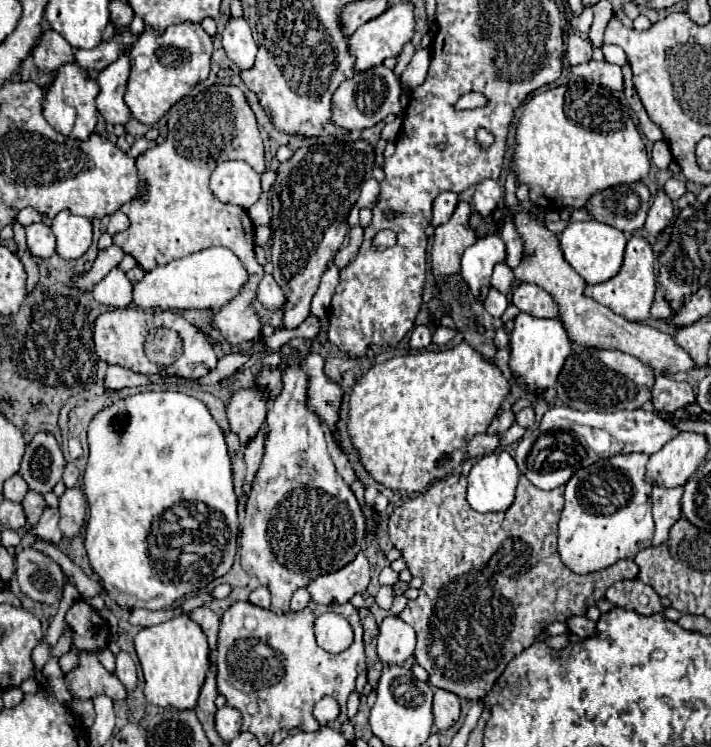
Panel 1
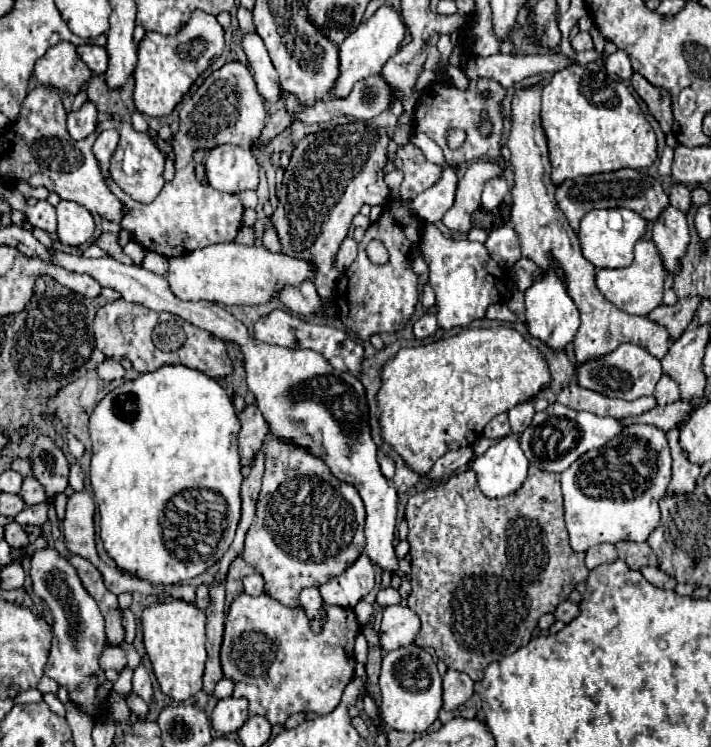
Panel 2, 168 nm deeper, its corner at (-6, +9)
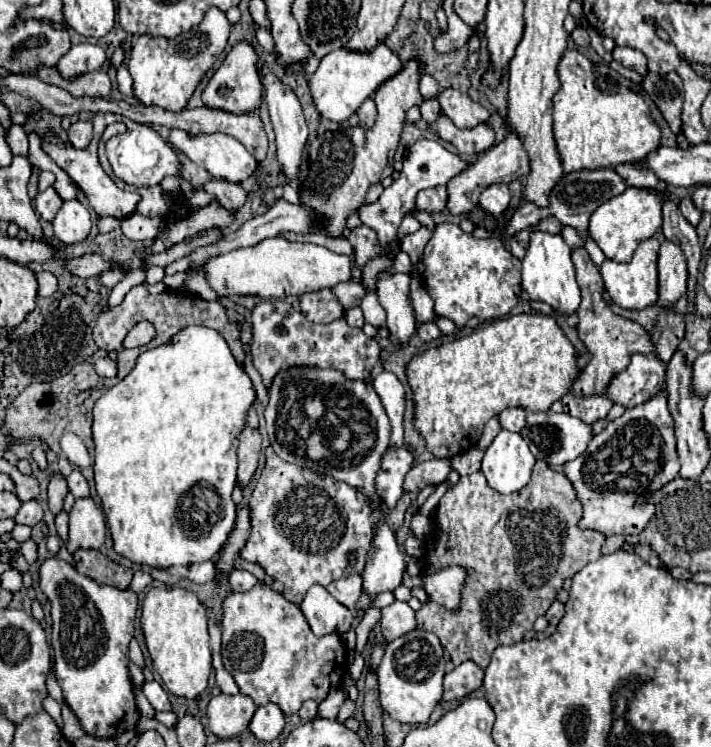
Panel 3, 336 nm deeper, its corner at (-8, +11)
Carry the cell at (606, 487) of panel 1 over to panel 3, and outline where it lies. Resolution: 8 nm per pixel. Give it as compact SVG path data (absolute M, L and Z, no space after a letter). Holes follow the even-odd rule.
M660 389L656 395L652 395L652 397L650 397L648 401L644 401L642 405L636 405L636 407L632 407L632 409L626 409L616 421L610 421L608 427L606 427L600 435L594 435L594 439L590 441L590 445L586 447L586 451L584 451L580 457L576 457L574 461L570 461L570 463L566 463L566 465L562 467L562 473L572 481L572 485L576 487L576 493L578 493L582 505L584 505L584 517L582 517L582 521L580 521L580 527L584 527L584 529L596 529L596 531L602 531L604 535L616 535L616 533L640 533L640 531L644 531L644 527L646 527L648 521L652 519L654 505L648 503L648 505L638 505L638 507L636 507L634 503L636 503L638 499L646 499L648 493L652 493L652 491L664 487L668 481L672 481L672 479L678 475L678 471L680 471L680 463L678 463L678 457L676 457L674 419L672 419L672 415L670 415L670 411L668 411L668 393L666 393L664 389Z

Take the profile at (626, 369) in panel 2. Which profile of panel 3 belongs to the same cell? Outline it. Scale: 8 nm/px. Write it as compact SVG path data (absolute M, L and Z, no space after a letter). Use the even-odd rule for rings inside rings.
M632 355L630 365L608 385L608 399L622 407L636 407L664 387L664 363L656 355Z

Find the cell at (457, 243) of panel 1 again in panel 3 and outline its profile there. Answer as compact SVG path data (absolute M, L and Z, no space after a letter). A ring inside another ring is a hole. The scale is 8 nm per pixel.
M504 119L504 127L506 127L506 137L492 145L488 151L484 151L476 163L472 163L464 173L460 173L460 177L452 177L452 181L448 181L446 189L448 189L448 211L452 215L462 215L462 213L470 213L476 205L478 205L478 197L480 193L492 185L492 183L510 183L514 179L526 179L530 173L530 159L528 153L520 141L520 137L510 131L508 121Z

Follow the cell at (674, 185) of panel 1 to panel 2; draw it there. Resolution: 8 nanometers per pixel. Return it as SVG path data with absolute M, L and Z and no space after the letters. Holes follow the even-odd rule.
M674 183L670 187L670 203L686 213L688 207L692 205L690 203L690 189L686 185L682 185L682 183Z

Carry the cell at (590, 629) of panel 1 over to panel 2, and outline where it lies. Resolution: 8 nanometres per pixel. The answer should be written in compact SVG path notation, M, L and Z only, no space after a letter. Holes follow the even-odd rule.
M566 601L566 603L560 603L558 605L558 609L554 611L554 617L556 619L560 619L560 621L564 621L564 623L570 623L572 619L576 619L580 615L580 607L576 605L576 603L572 603L572 601Z

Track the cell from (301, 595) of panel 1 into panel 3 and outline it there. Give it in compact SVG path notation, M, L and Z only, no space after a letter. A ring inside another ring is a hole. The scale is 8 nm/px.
M314 585L312 589L308 589L300 609L308 619L312 633L316 635L328 633L342 635L352 625L350 611L344 605L340 605L322 585Z

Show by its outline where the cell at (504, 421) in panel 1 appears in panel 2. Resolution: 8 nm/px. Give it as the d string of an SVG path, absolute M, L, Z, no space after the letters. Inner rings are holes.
M500 413L496 415L486 427L484 427L484 437L488 439L500 439L504 435L510 435L510 421L508 421L508 413Z

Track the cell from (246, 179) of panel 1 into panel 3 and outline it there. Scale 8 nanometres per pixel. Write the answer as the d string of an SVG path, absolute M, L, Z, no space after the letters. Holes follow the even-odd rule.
M172 129L168 141L172 143L172 147L176 151L184 153L190 161L204 167L216 179L226 179L226 181L232 181L232 183L244 183L258 169L258 161L244 149L244 145L238 139L234 139L230 135L224 135L224 133L190 135L182 129Z

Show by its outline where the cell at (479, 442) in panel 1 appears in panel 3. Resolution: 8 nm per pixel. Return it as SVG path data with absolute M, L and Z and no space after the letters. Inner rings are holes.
M432 459L414 465L404 477L404 491L420 493L426 485L440 485L450 471L450 459Z

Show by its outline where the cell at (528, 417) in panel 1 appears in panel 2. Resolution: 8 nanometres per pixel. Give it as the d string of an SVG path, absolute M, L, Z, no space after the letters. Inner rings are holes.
M530 401L520 403L520 405L516 405L514 409L510 409L510 411L508 411L508 417L510 417L512 433L514 433L514 435L520 435L520 433L530 425L534 413L536 413L536 411L534 411L534 405L532 405Z

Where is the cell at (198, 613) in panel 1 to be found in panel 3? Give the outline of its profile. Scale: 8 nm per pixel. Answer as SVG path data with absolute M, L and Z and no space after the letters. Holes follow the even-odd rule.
M214 561L188 565L188 579L194 581L194 583L208 583L214 577L216 577L216 565L214 565Z

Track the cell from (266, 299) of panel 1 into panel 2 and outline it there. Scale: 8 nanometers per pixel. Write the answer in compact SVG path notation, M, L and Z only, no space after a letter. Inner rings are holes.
M310 279L300 285L284 285L276 291L276 299L280 299L290 311L298 315L314 315L322 307L322 299L316 293L316 287Z

